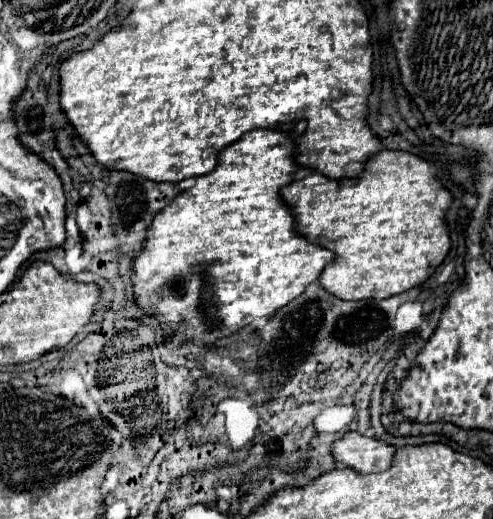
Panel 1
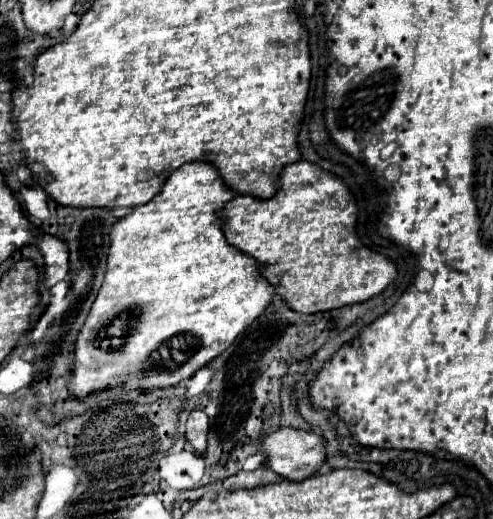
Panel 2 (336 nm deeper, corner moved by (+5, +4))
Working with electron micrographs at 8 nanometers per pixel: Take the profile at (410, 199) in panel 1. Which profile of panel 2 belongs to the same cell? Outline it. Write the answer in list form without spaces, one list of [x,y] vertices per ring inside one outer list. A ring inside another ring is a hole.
[[[297,160],[295,164],[283,168],[283,172],[279,174],[279,192],[275,192],[271,200],[237,196],[219,210],[219,218],[225,220],[225,240],[229,240],[233,248],[255,258],[263,278],[267,278],[269,284],[285,290],[281,298],[295,312],[315,314],[365,302],[379,294],[397,276],[397,268],[391,260],[359,244],[355,234],[357,204],[349,188],[333,174],[327,174],[319,166],[305,160]]]

